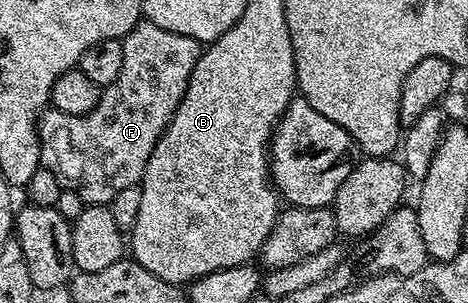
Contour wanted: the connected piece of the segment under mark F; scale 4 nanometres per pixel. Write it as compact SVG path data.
M140 20L121 41L125 52L121 76L117 76L113 84L100 89L93 112L69 116L60 110L48 108L37 118L41 166L56 177L62 189L77 192L83 203L92 206L106 206L111 203L113 196L117 196L117 192L142 183L149 156L153 156L157 140L161 140L165 128L173 120L201 53L201 44L197 39L157 28L157 24L146 20Z

